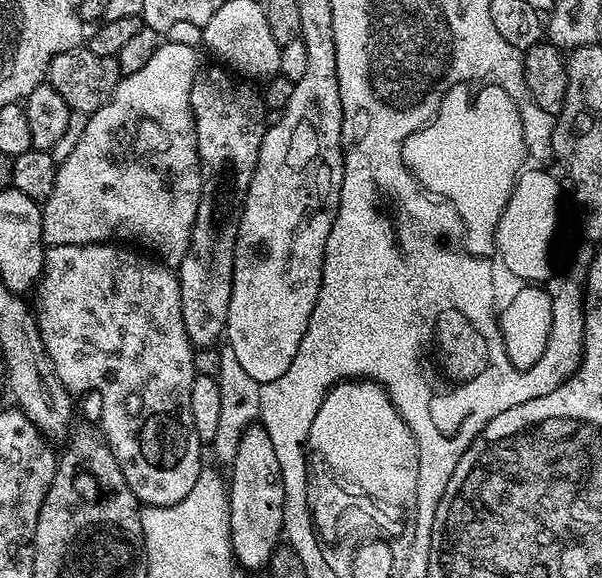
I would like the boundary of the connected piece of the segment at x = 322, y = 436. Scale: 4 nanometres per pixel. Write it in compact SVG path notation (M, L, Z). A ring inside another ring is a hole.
M347 380L337 382L335 386L324 396L316 416L312 420L312 428L308 432L308 440L305 444L308 455L308 482L316 482L316 488L334 488L342 490L350 498L358 498L364 504L366 512L374 512L374 524L414 524L414 513L416 512L416 476L418 475L418 445L408 428L408 424L400 416L400 412L392 404L386 390L377 382L369 380ZM320 482L338 482L340 486L318 486Z

